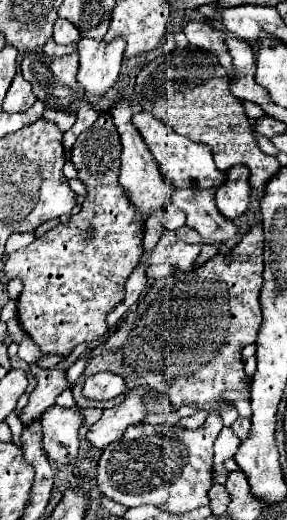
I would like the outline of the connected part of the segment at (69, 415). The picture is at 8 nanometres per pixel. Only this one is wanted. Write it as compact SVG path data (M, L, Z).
M53 405L41 417L43 423L43 449L55 463L71 463L79 451L79 429L83 425L81 409Z

